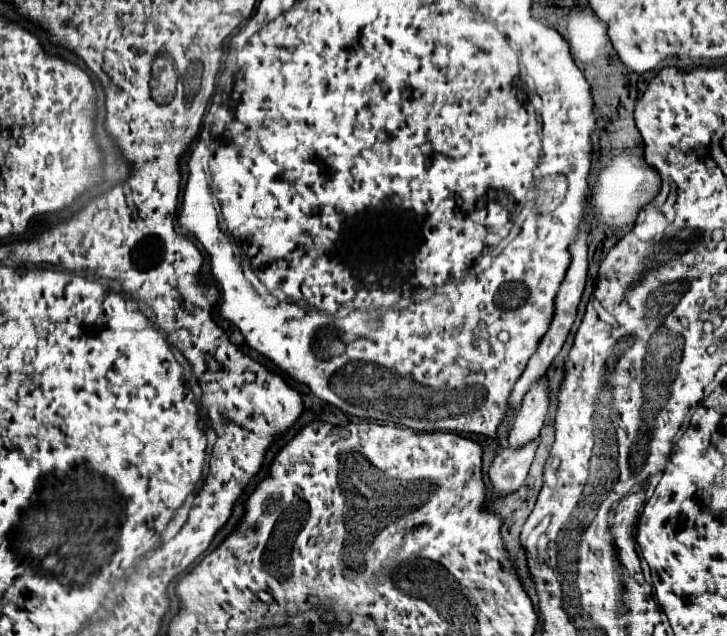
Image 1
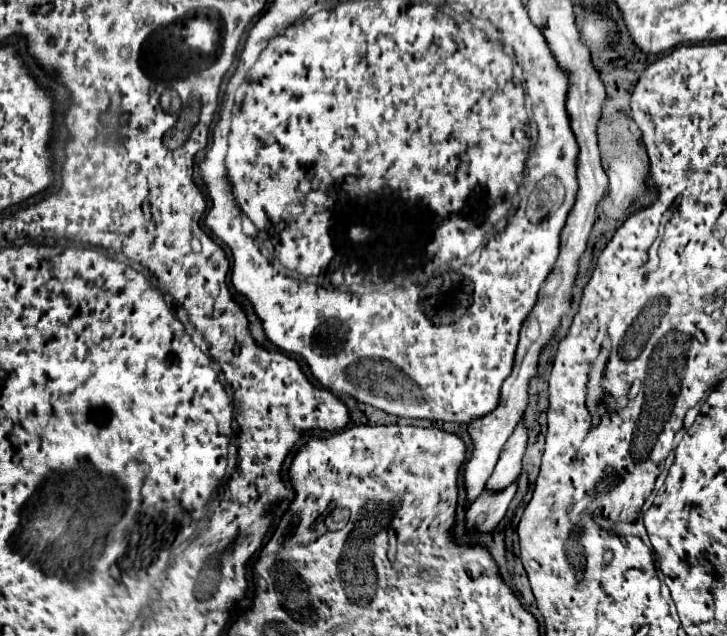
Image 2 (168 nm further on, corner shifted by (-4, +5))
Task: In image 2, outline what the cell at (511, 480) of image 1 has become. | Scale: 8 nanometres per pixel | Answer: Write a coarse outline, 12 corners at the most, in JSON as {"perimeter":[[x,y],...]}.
{"perimeter":[[516,483],[484,491],[466,511],[466,529],[492,533],[502,521]]}

